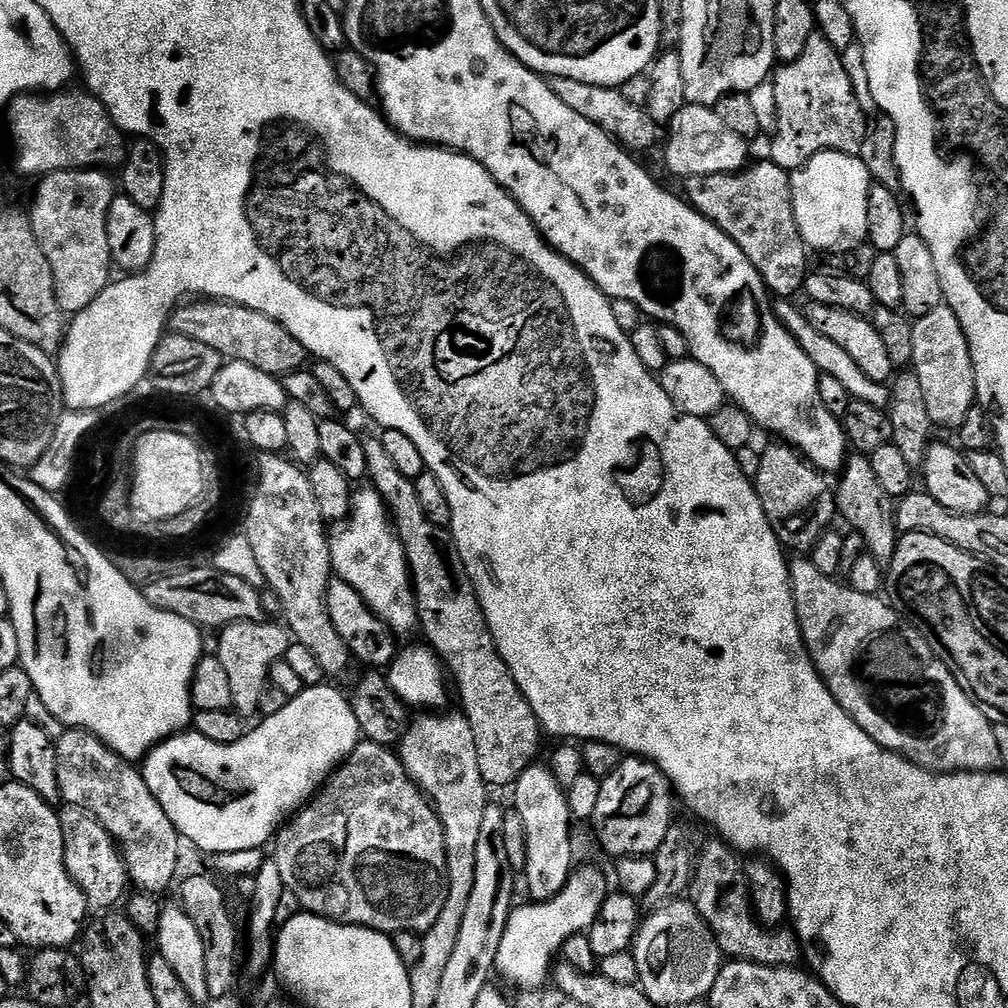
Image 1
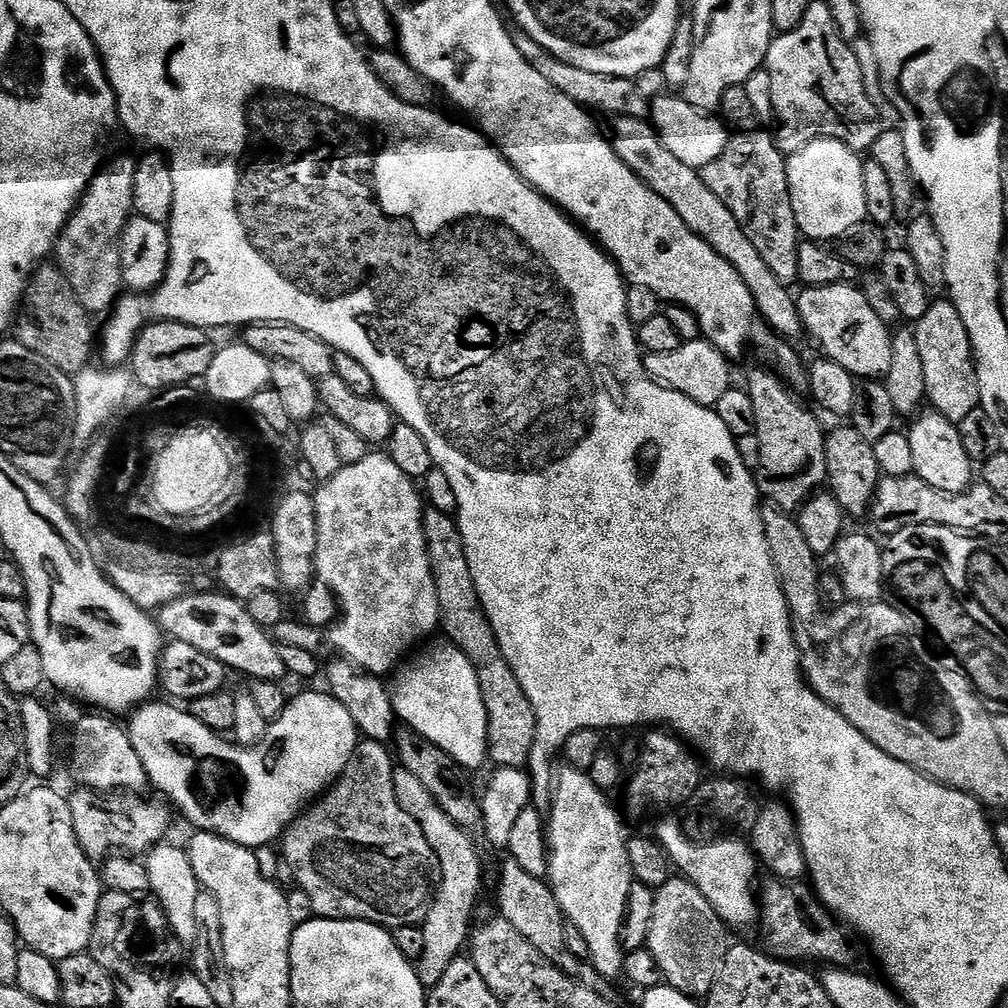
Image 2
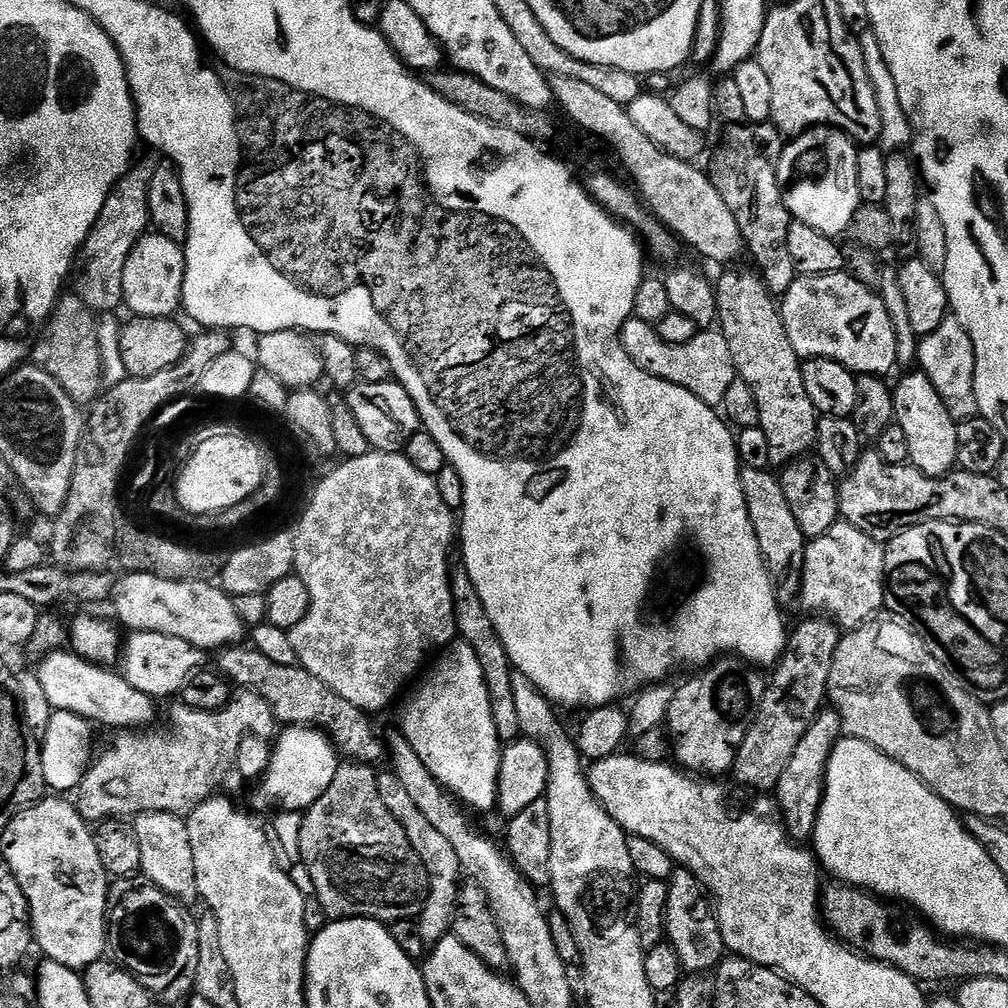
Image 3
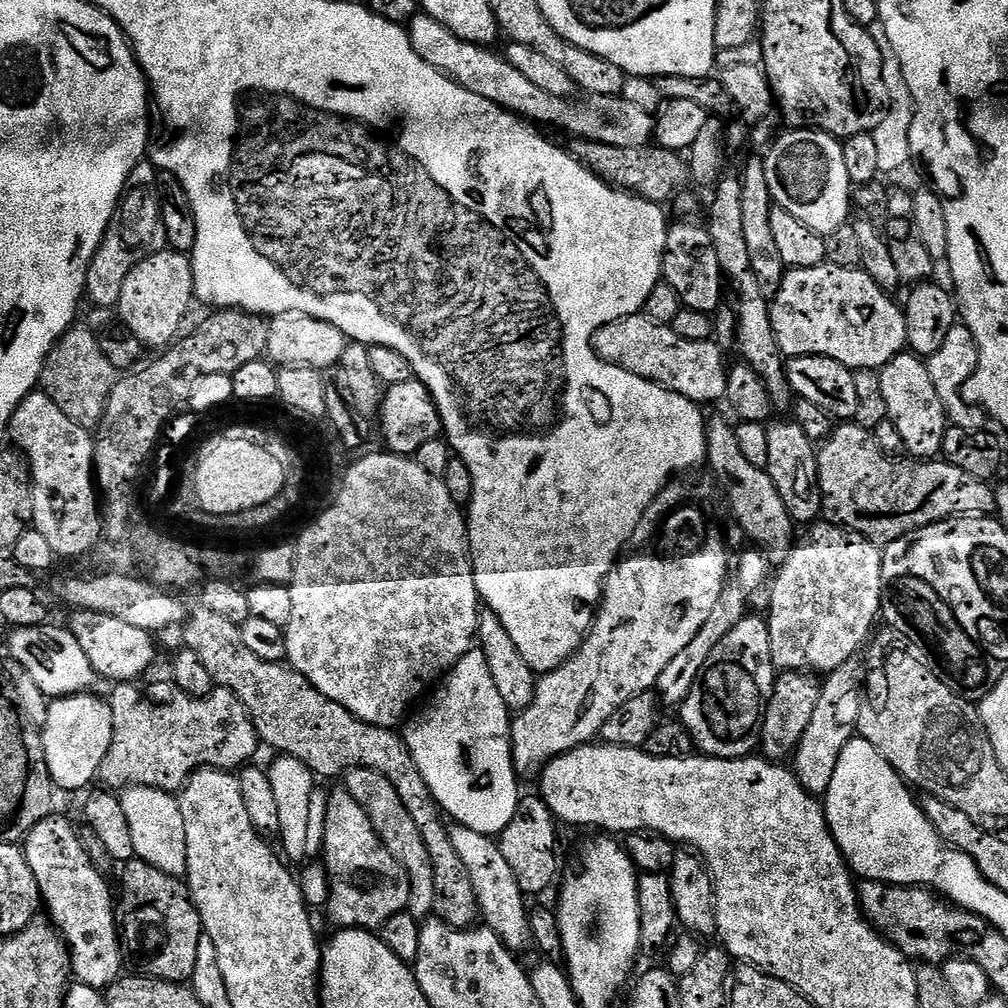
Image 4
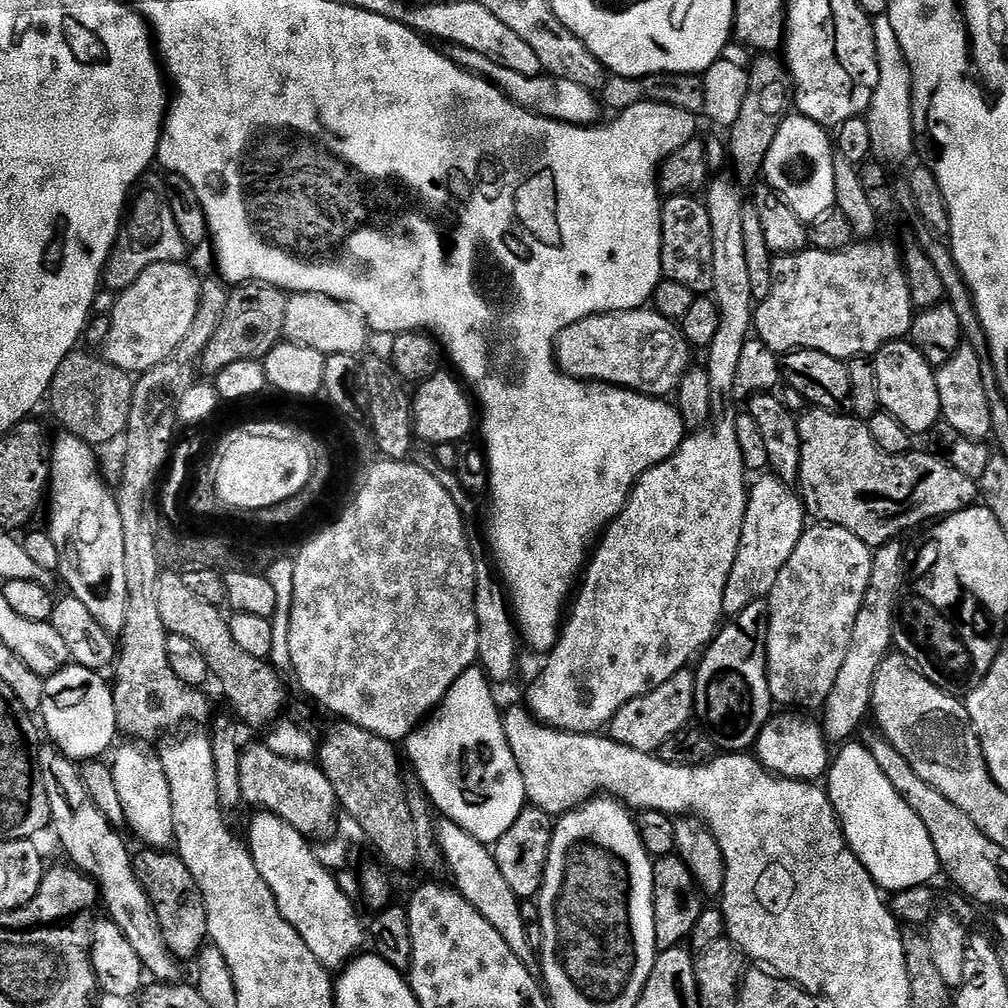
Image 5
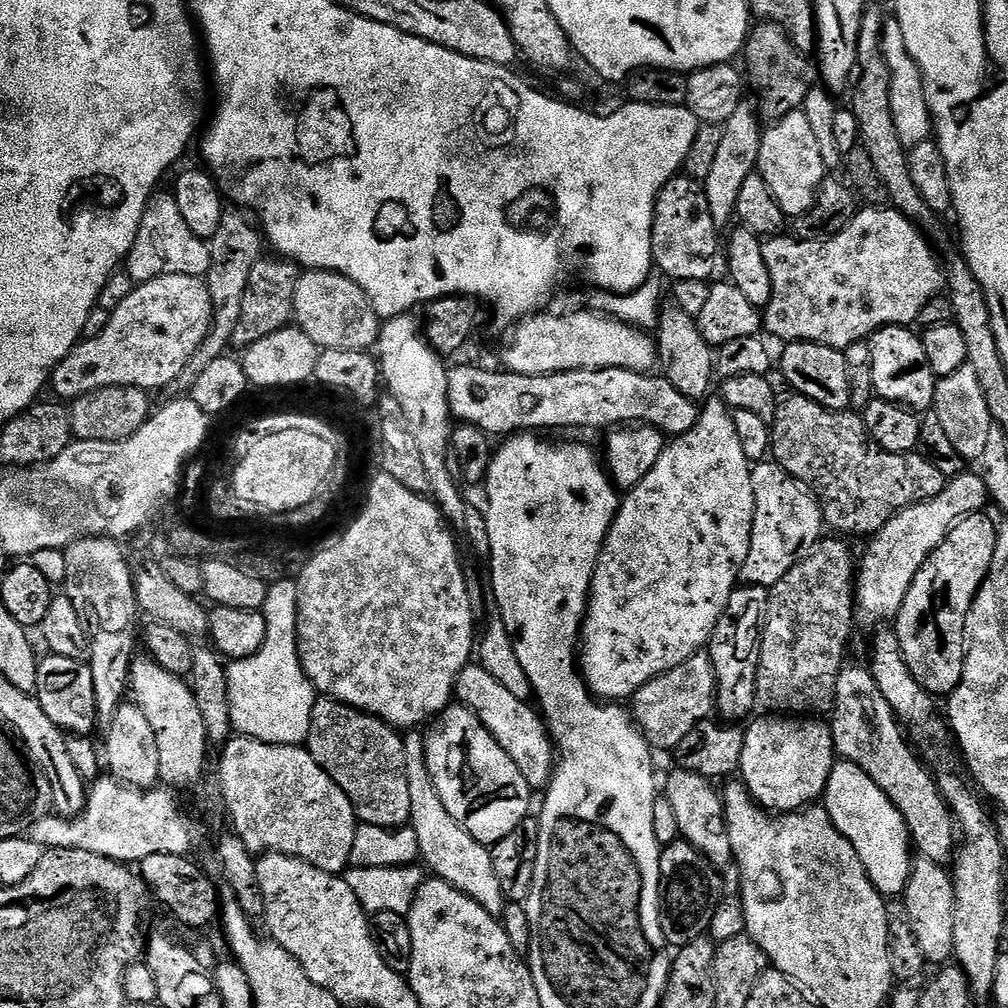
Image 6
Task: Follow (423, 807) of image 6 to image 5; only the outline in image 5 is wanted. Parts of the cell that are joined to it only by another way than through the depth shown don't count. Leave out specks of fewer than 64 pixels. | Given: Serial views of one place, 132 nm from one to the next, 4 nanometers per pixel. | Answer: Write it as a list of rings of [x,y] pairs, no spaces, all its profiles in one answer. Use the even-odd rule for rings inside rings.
[[[444,818],[437,823],[436,837],[440,843],[440,849],[444,855],[444,866],[447,875],[452,875],[451,883],[457,892],[498,930],[498,934],[506,941],[506,946],[518,954],[518,958],[533,974],[539,973],[540,957],[534,947],[534,940],[528,937],[528,928],[524,925],[524,912],[522,901],[510,890],[510,885],[506,882],[506,877],[502,870],[498,870],[498,862],[493,849],[489,845],[483,844],[478,838],[474,838],[462,826],[458,826],[454,821]]]

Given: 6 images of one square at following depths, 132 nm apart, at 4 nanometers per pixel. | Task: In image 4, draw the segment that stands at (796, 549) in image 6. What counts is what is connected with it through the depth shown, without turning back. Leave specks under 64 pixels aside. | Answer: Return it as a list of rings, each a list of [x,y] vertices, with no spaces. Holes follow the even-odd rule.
[[[759,550],[751,551],[742,553],[737,564],[735,561],[734,571],[729,575],[727,584],[724,585],[718,603],[714,606],[714,611],[710,613],[710,618],[706,618],[706,622],[700,627],[698,634],[694,634],[690,646],[682,649],[673,661],[666,666],[666,670],[662,670],[662,674],[658,674],[658,682],[654,691],[661,705],[673,704],[673,706],[679,706],[683,704],[684,699],[690,694],[690,690],[694,690],[694,682],[698,682],[698,674],[702,674],[714,646],[718,646],[718,642],[722,642],[722,638],[726,638],[726,634],[730,634],[730,630],[734,630],[734,626],[738,626],[738,622],[742,622],[744,617],[749,615],[748,603],[763,588],[765,591],[770,580],[770,572],[768,576],[768,571],[770,571],[768,557]]]

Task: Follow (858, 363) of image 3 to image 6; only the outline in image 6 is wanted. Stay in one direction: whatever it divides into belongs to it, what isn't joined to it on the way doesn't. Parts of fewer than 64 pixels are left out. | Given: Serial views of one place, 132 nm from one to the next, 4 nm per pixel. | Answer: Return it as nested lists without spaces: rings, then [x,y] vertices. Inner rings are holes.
[[[891,206],[861,207],[850,226],[829,240],[806,242],[791,234],[765,239],[762,258],[766,258],[766,267],[770,270],[774,294],[763,309],[763,327],[780,342],[805,340],[843,350],[854,342],[868,340],[880,328],[915,325],[922,306],[946,288],[944,269],[935,254],[928,237]]]

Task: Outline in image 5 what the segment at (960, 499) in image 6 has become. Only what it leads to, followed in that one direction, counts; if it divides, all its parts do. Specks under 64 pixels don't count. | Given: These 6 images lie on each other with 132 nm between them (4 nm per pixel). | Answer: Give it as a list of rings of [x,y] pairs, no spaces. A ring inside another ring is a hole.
[[[900,542],[882,544],[875,549],[872,561],[874,570],[870,570],[870,586],[866,586],[866,598],[862,610],[858,610],[858,622],[854,622],[854,634],[850,634],[850,650],[846,650],[842,670],[838,670],[838,679],[834,681],[834,690],[830,690],[830,698],[826,698],[822,709],[825,737],[836,746],[851,741],[860,723],[869,719],[878,666],[882,666],[894,648],[892,631],[896,625],[896,605],[906,580],[904,548]]]

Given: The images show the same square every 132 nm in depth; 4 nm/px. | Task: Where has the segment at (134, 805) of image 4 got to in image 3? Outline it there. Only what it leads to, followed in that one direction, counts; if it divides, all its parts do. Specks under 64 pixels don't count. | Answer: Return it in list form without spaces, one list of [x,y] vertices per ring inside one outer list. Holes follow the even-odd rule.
[[[144,812],[140,816],[135,817],[134,827],[138,834],[138,846],[142,846],[142,862],[140,863],[140,872],[147,880],[154,882],[166,894],[170,894],[174,899],[180,901],[181,904],[191,905],[191,900],[197,899],[198,893],[196,891],[196,871],[194,870],[194,850],[190,850],[190,834],[188,833],[187,823],[181,817],[174,814],[166,814],[165,812]]]

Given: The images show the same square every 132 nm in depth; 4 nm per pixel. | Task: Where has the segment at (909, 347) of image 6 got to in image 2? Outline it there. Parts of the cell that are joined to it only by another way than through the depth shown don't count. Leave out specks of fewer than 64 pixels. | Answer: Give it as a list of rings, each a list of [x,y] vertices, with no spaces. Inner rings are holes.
[[[928,410],[925,416],[917,415],[911,424],[912,429],[907,429],[906,435],[910,442],[910,458],[914,475],[935,492],[942,492],[945,496],[957,496],[973,487],[974,462],[968,457],[966,450],[962,450],[959,427],[951,424],[935,410]]]

